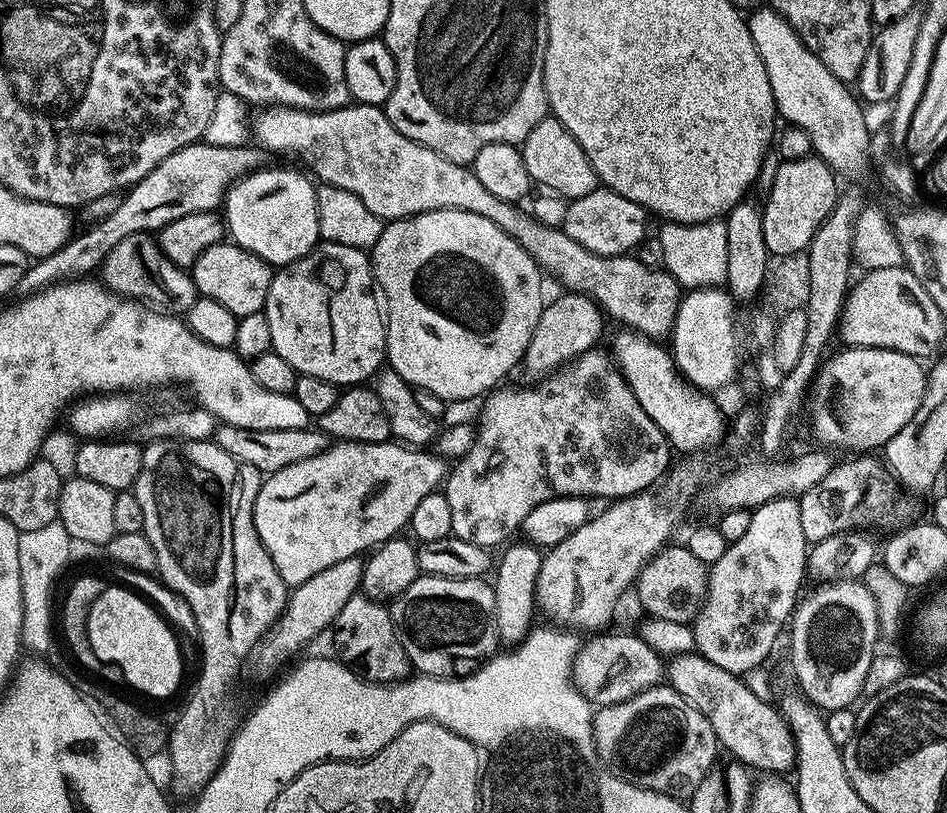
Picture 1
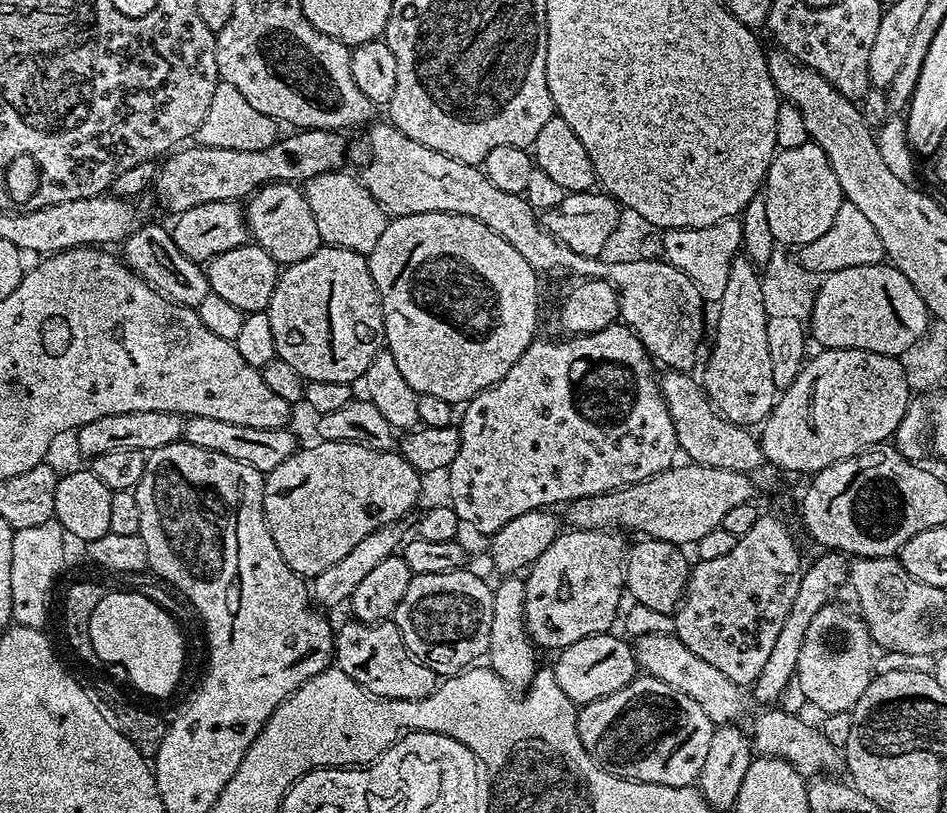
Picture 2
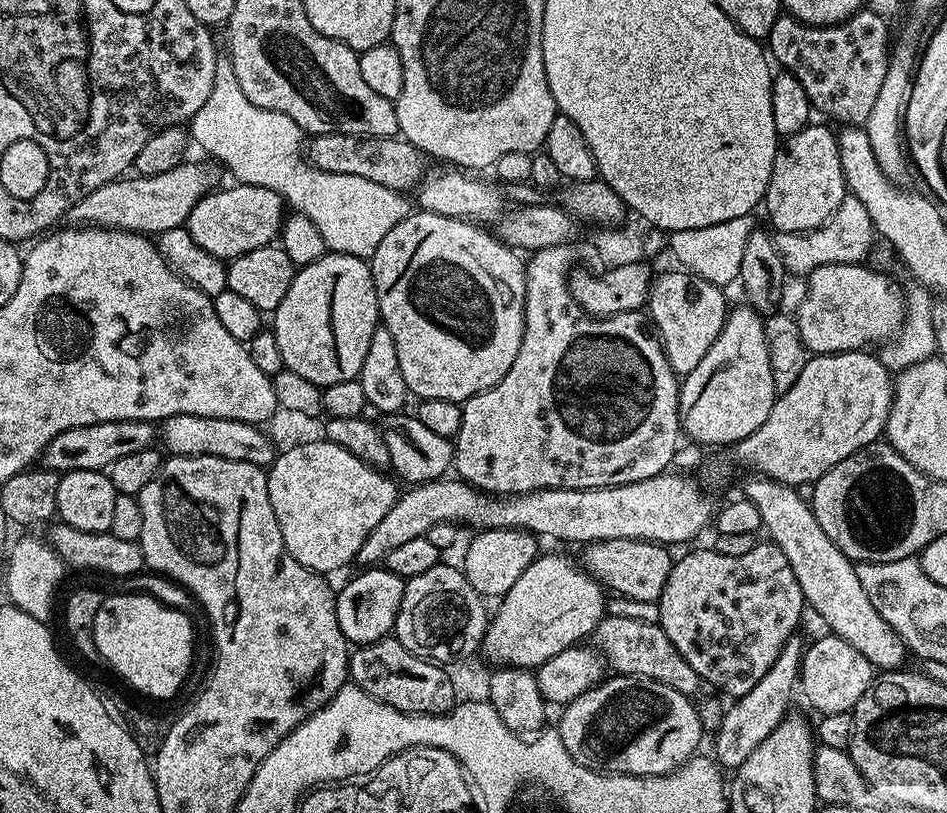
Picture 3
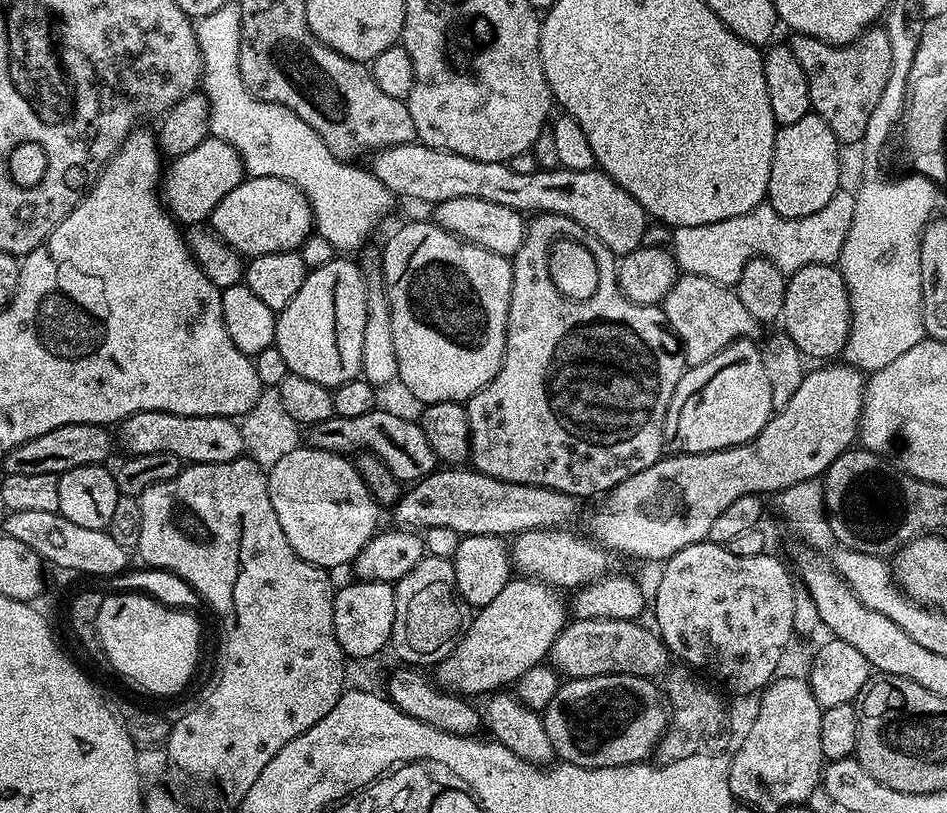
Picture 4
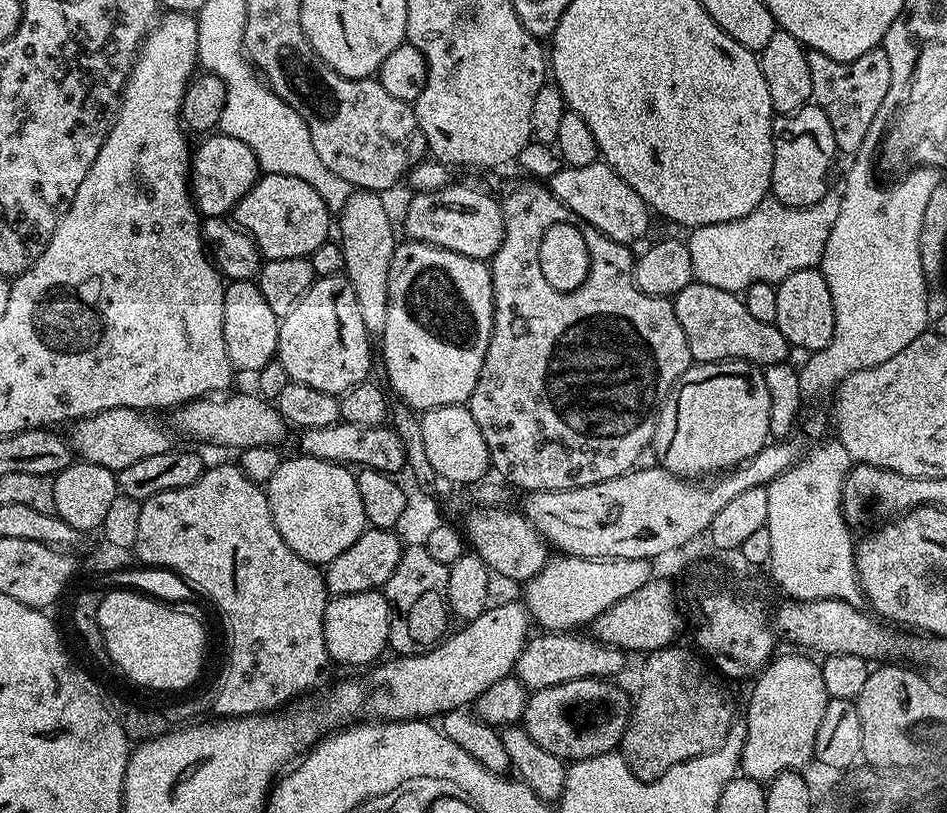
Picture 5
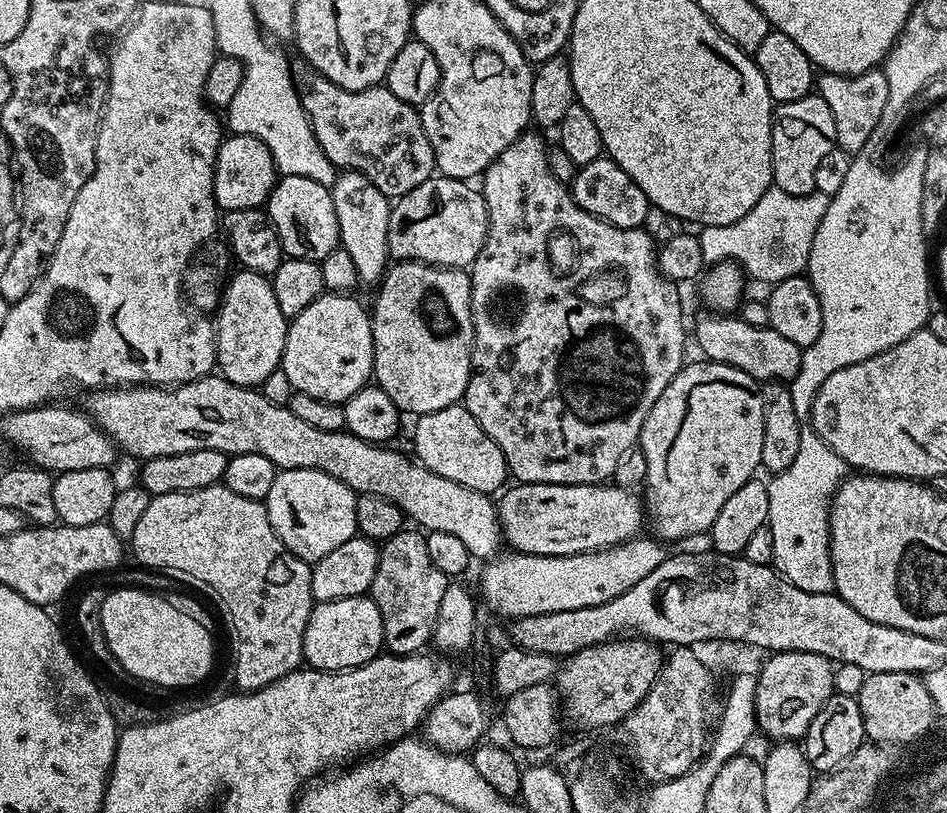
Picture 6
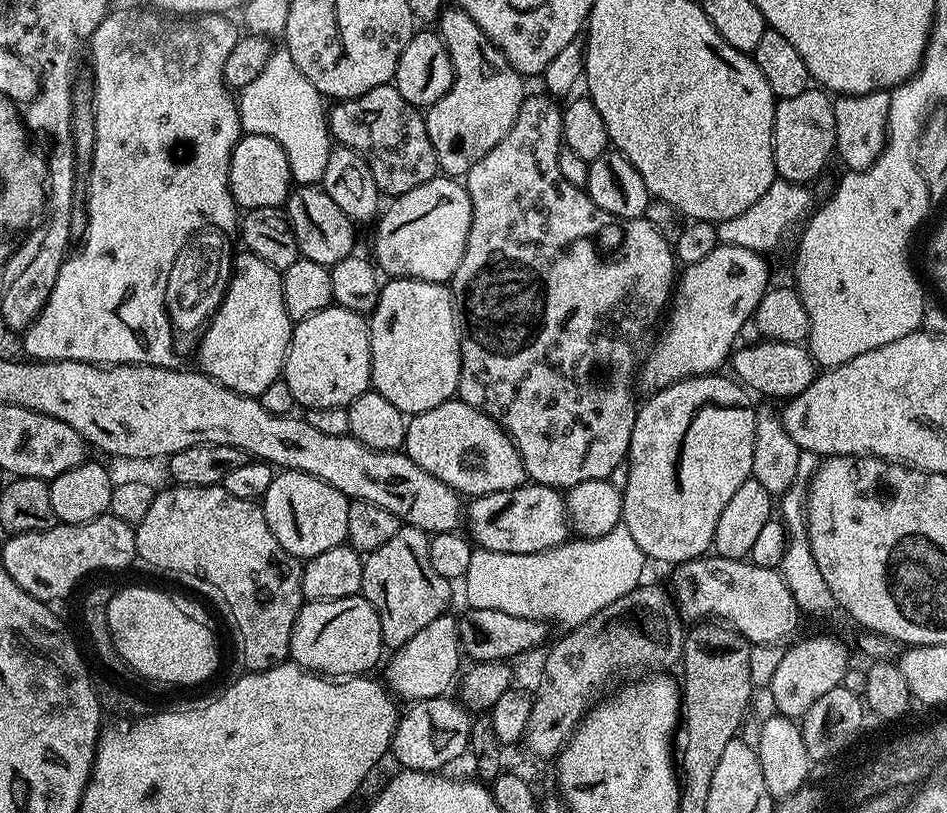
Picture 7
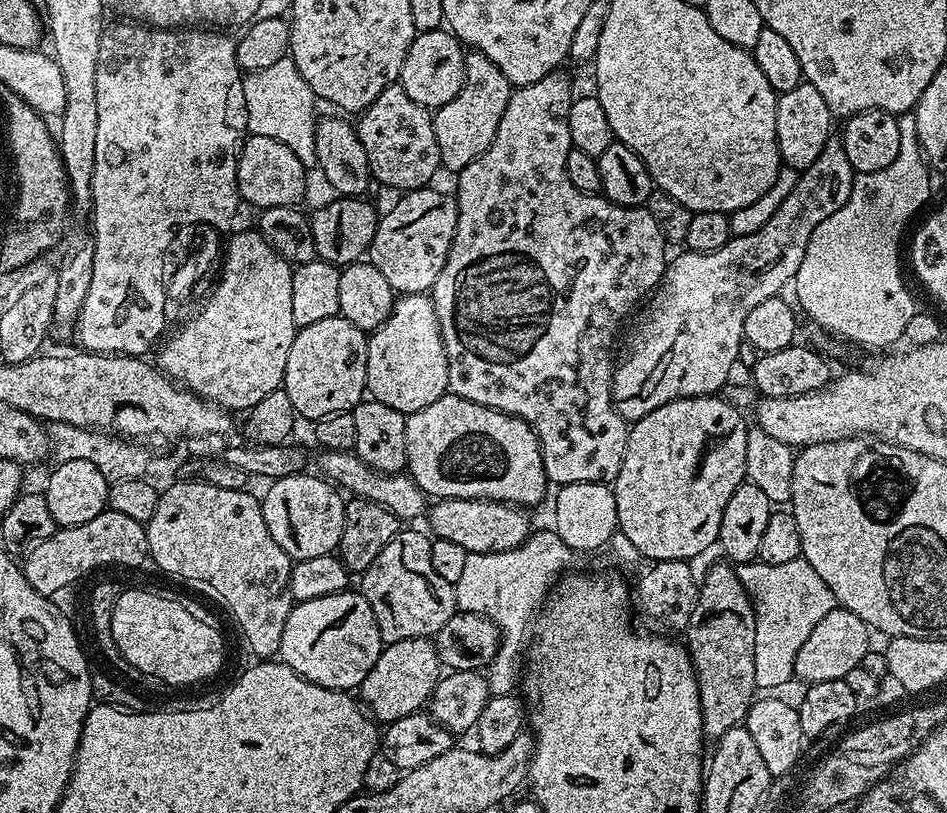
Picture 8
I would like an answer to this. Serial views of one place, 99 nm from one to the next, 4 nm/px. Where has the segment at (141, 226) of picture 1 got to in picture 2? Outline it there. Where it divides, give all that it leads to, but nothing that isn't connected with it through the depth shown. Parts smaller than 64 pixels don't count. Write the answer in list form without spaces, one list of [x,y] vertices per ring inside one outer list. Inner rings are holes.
[[[306,128],[291,134],[293,136],[281,135],[273,139],[262,150],[181,147],[163,161],[164,165],[159,165],[154,181],[156,200],[166,211],[179,214],[194,206],[202,206],[202,202],[243,201],[269,182],[300,186],[310,178],[345,167],[344,155],[348,152],[348,144],[340,137],[343,135],[339,131]]]

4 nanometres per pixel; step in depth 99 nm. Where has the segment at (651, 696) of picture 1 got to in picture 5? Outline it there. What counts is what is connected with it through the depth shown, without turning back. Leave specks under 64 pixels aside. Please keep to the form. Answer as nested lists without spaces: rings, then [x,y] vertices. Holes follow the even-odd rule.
[[[604,678],[575,680],[532,692],[524,707],[522,726],[526,734],[530,734],[530,738],[534,738],[538,746],[542,746],[542,750],[550,750],[550,754],[554,754],[562,761],[575,762],[594,758],[597,754],[617,751],[628,720],[632,717],[632,706],[633,701],[630,696],[627,696],[616,682],[609,682]]]

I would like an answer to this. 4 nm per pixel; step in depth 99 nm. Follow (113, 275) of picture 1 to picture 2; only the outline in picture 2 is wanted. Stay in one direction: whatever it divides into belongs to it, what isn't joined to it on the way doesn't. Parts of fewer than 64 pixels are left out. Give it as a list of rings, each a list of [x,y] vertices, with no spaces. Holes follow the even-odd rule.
[[[141,223],[136,231],[123,241],[123,248],[122,256],[128,267],[133,272],[137,272],[156,292],[163,294],[167,300],[172,300],[175,304],[182,304],[185,308],[199,309],[202,298],[208,296],[210,289],[207,271],[197,261],[186,258],[186,254],[182,254],[182,250],[178,250],[172,233],[167,227],[163,228],[160,224]]]

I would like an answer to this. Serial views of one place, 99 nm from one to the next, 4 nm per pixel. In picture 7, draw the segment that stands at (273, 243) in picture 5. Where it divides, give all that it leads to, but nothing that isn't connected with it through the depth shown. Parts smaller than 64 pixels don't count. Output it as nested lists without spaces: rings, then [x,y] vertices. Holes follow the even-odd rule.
[[[300,186],[289,192],[286,215],[303,259],[331,266],[342,258],[353,255],[357,225],[349,216],[342,214],[342,210],[338,210],[338,202],[327,196],[323,187]]]

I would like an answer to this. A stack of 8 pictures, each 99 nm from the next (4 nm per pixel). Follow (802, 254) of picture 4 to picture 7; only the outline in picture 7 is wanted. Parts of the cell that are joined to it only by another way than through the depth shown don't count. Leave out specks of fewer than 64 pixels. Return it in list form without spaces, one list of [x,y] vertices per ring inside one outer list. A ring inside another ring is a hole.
[[[777,178],[770,186],[770,190],[766,190],[766,194],[762,194],[762,198],[754,202],[754,206],[742,210],[742,214],[734,218],[721,220],[716,224],[717,241],[720,244],[742,246],[746,250],[769,254],[768,252],[774,251],[787,238],[788,231],[795,224],[803,225],[811,217],[814,211],[812,190],[811,187]]]

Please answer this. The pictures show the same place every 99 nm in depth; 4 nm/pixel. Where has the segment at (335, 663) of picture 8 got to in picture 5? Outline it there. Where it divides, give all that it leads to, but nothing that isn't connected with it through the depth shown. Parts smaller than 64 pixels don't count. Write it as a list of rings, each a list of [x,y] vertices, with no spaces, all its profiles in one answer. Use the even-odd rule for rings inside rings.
[[[383,591],[363,592],[329,599],[324,611],[324,638],[329,661],[340,664],[368,664],[379,661],[388,648],[390,614]]]

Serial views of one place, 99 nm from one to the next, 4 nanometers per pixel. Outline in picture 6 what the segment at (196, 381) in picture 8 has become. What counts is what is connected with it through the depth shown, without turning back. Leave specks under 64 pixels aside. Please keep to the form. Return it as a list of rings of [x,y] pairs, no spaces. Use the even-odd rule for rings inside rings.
[[[240,270],[229,279],[220,307],[214,316],[216,363],[219,375],[243,388],[256,388],[280,367],[286,346],[289,317],[278,310],[272,281],[261,272]]]

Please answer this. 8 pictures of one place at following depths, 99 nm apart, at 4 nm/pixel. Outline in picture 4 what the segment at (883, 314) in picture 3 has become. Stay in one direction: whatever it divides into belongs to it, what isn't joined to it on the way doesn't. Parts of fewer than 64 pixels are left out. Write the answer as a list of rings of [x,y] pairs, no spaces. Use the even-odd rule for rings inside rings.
[[[811,264],[802,266],[802,270],[791,273],[785,286],[785,301],[779,319],[784,322],[782,330],[798,346],[800,355],[812,362],[828,362],[839,357],[844,351],[844,343],[848,341],[848,331],[852,321],[850,298],[844,285],[839,267],[830,264]]]

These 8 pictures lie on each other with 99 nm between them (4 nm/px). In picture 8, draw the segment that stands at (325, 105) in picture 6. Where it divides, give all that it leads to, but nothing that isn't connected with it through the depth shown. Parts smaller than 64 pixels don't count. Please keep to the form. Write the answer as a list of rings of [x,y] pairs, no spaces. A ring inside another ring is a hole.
[[[397,82],[386,86],[369,108],[359,113],[354,127],[366,150],[368,170],[373,181],[388,188],[400,188],[401,193],[412,192],[415,188],[431,185],[436,171],[442,165],[438,154],[438,138],[434,138],[433,113],[423,108]]]

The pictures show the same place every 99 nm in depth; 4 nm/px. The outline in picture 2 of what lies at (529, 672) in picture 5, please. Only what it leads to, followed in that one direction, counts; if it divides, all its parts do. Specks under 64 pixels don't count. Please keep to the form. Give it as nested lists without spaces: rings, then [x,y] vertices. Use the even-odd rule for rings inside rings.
[[[650,633],[635,637],[634,651],[637,665],[647,675],[658,678],[658,682],[666,682],[666,686],[678,690],[678,694],[686,694],[686,698],[694,698],[694,702],[702,706],[706,718],[710,718],[713,725],[739,721],[741,689],[721,670],[710,666],[703,658],[698,658],[675,634]]]

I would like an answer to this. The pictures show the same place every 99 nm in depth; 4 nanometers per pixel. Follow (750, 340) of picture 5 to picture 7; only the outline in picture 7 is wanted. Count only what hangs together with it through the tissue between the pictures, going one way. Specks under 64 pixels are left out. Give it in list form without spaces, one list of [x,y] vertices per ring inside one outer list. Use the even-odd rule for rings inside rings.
[[[766,339],[757,344],[737,347],[730,357],[730,368],[733,368],[731,371],[739,383],[753,393],[761,392],[764,398],[798,398],[815,382],[818,375],[818,365],[804,344]]]

